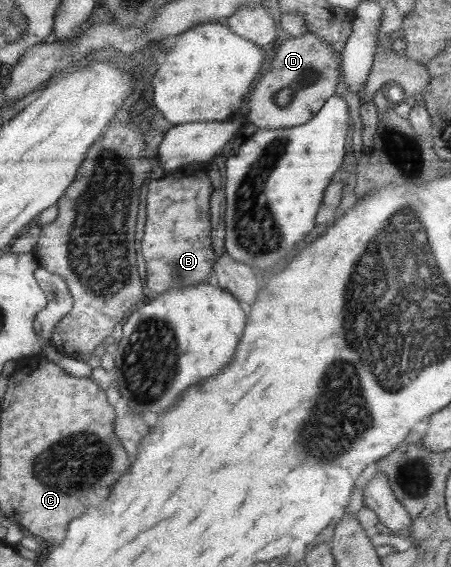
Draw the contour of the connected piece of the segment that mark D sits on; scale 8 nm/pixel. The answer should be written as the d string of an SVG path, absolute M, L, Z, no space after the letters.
M308 32L279 39L270 49L269 57L272 57L269 71L250 93L247 123L260 129L291 128L307 123L323 107L325 100L335 94L342 73L342 53L335 53L319 35Z

